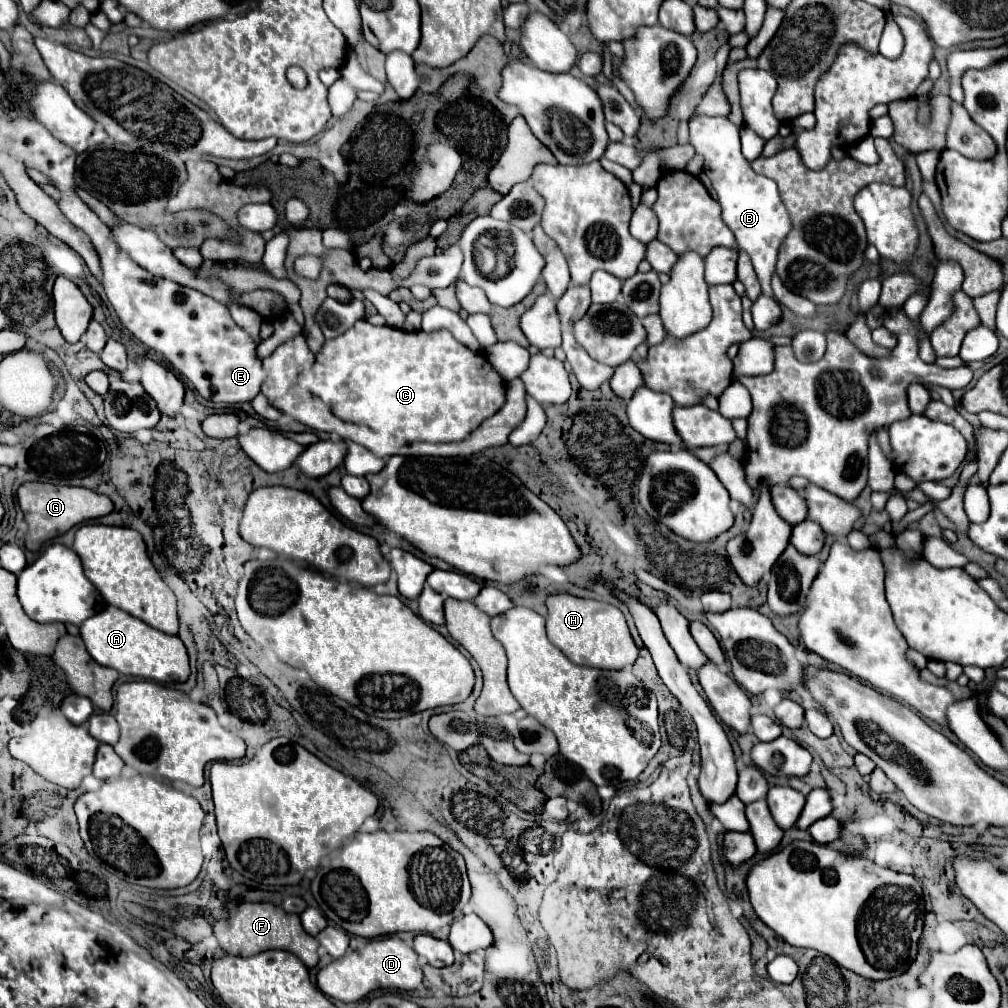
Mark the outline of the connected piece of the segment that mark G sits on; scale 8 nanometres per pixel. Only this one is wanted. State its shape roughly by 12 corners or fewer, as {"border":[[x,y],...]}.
{"border":[[25,482],[17,502],[37,552],[113,502],[89,488]]}

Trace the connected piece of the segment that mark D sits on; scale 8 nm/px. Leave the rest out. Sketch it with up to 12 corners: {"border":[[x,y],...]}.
{"border":[[371,940],[317,974],[319,990],[357,1002],[379,988],[415,990],[417,952]]}

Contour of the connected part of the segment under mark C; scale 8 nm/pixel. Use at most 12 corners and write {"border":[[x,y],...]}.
{"border":[[357,320],[299,384],[341,420],[465,440],[503,378],[449,330]]}

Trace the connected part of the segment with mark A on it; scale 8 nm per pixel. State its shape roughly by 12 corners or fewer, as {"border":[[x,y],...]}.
{"border":[[115,606],[81,638],[101,666],[169,684],[191,674],[179,636]]}

